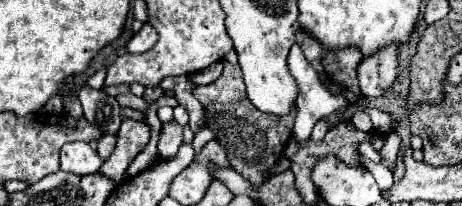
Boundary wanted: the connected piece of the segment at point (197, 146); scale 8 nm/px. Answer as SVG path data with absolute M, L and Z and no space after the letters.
M204 127L198 134L194 136L192 146L195 152L198 154L201 151L201 148L209 140L214 139L214 138L215 138L215 134L207 127Z

